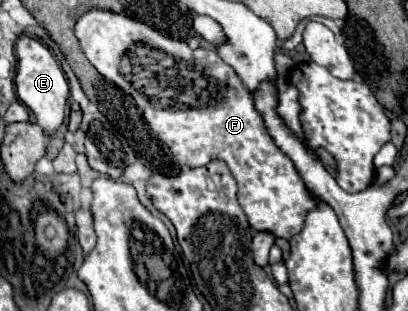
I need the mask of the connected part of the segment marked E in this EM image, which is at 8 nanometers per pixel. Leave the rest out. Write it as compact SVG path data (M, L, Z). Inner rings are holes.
M22 36L16 42L16 60L18 60L18 70L16 70L16 94L20 102L32 110L36 124L44 130L46 136L54 134L58 126L64 122L64 108L70 98L70 86L68 80L58 64L58 60L52 56L52 52L36 38Z

